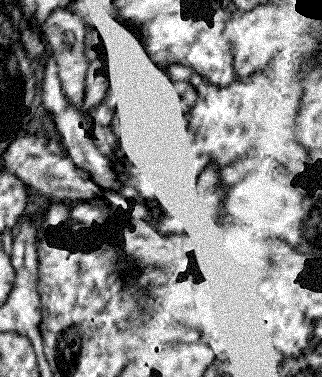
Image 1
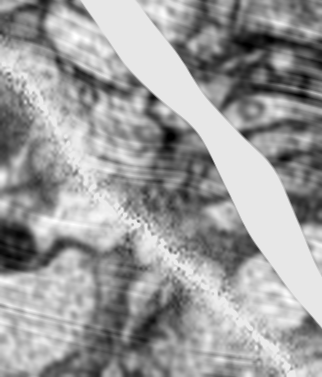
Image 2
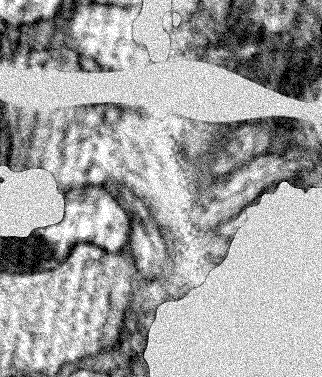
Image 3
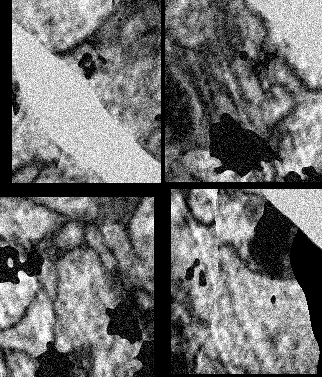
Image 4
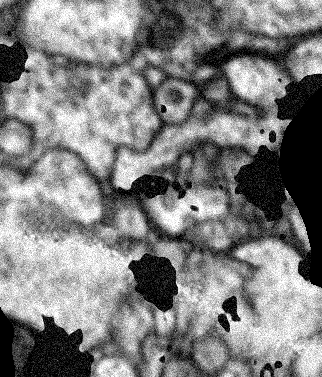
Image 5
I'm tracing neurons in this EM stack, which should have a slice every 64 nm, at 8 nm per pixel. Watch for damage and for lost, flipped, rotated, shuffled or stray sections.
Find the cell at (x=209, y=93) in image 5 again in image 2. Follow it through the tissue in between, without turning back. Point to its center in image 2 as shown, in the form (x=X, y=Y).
(x=262, y=76)

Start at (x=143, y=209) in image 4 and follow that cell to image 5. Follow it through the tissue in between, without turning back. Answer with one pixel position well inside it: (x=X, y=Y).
(x=132, y=225)

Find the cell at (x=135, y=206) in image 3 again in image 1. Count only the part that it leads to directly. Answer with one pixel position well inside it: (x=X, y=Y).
(x=231, y=173)

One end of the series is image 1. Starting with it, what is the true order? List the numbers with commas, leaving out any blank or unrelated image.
1, 4, 3, 2, 5

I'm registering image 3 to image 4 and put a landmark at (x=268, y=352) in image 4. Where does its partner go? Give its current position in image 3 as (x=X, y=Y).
(x=38, y=347)

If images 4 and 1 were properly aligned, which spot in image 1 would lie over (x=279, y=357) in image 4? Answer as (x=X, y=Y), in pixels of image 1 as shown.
(x=316, y=344)

